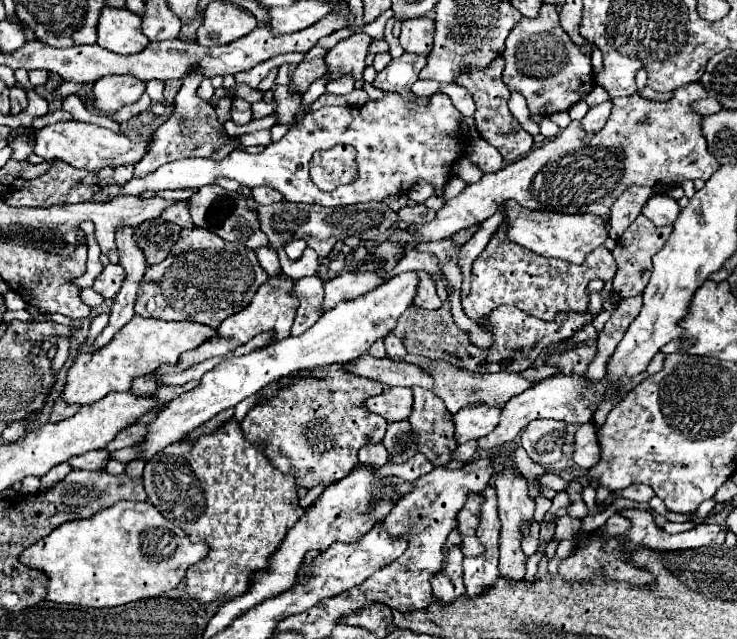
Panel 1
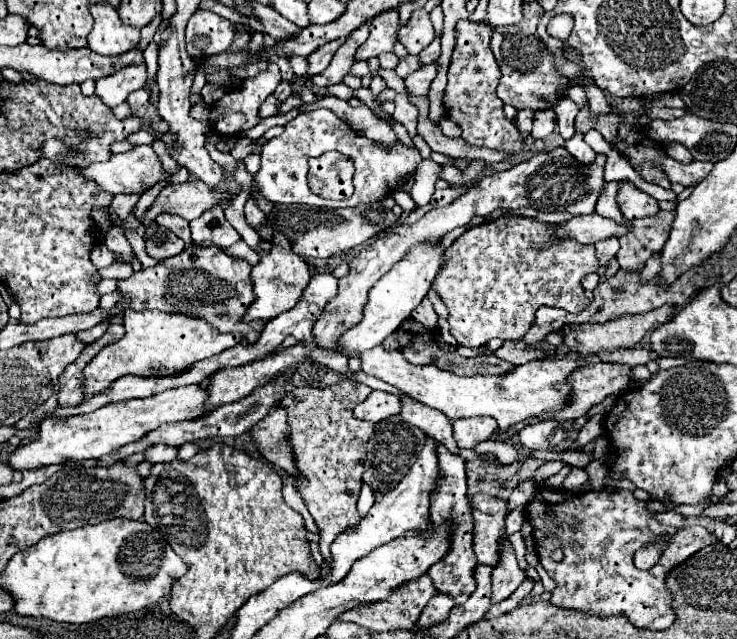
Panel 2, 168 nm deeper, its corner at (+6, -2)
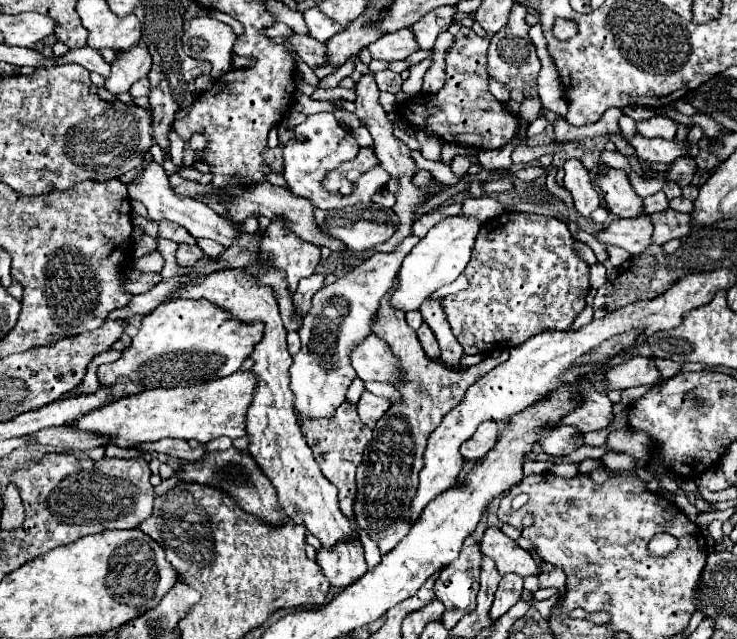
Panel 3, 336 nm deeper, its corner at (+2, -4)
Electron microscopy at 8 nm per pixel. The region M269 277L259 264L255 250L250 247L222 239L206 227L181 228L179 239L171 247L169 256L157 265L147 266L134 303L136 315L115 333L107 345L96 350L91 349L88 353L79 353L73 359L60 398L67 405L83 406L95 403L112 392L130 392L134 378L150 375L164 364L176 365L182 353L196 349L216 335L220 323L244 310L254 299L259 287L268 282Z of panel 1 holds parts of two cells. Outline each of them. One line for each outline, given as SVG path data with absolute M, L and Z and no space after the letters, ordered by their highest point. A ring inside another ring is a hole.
M206 227L181 228L179 239L171 247L169 256L157 265L147 266L142 283L139 284L134 311L140 317L162 321L191 321L216 330L224 319L244 310L269 277L259 264L255 250L250 247L222 239Z
M134 315L130 323L115 333L107 345L79 353L67 371L60 398L67 405L90 405L112 392L130 392L134 378L150 375L159 366L176 365L182 353L196 349L216 330L191 321L162 321Z

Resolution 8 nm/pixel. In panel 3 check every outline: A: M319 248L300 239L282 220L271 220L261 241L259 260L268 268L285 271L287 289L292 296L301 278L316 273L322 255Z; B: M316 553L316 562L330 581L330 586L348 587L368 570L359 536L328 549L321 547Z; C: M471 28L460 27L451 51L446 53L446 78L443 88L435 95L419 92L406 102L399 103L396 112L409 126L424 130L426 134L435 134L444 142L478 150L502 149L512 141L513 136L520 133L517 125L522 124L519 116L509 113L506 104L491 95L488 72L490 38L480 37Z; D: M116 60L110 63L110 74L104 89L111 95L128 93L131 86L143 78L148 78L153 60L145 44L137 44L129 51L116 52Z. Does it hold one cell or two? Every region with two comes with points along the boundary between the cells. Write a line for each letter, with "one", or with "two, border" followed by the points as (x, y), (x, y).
A: one
B: one
C: one
D: one

